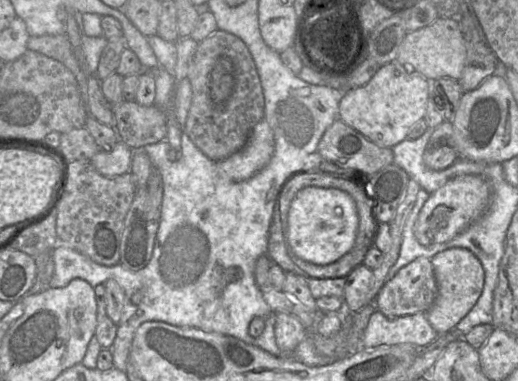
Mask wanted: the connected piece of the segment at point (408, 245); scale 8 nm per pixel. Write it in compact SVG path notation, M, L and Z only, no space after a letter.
M422 188L418 192L415 205L411 210L410 214L408 215L403 226L402 242L398 259L389 270L386 276L386 282L392 279L394 275L399 271L399 269L409 264L416 258L423 256L422 253L431 252L431 256L433 257L441 251L454 247L454 245L451 245L450 247L444 248L443 243L440 244L440 246L439 245L423 246L417 241L415 237L414 230L416 221L418 219L418 215L425 202L428 200L429 196L430 193L428 193L426 190Z

